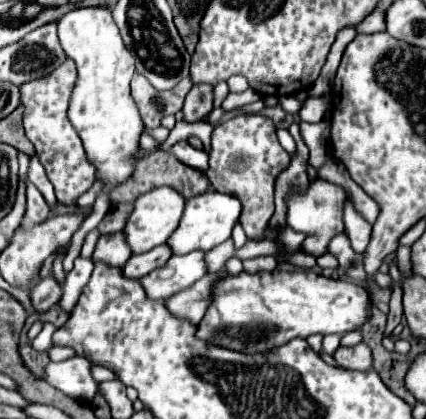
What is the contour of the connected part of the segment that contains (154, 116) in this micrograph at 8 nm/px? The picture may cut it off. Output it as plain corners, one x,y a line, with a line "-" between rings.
142,75
132,77
132,97
138,105
138,111
142,115
142,121
148,129
156,129
160,125
160,119
166,113
178,113
184,105
186,93
192,89
190,77
186,81
180,81
174,89
166,93
158,93

